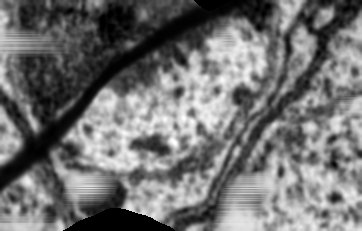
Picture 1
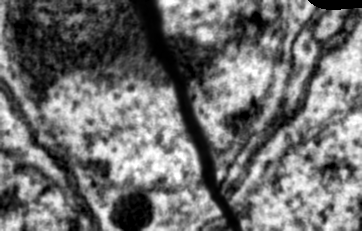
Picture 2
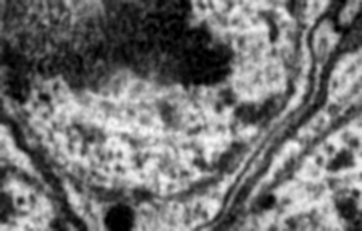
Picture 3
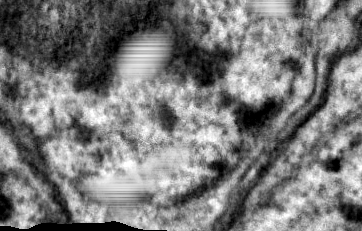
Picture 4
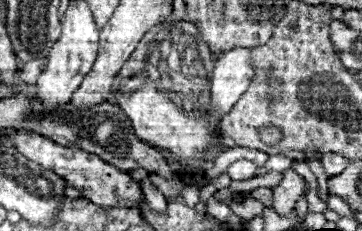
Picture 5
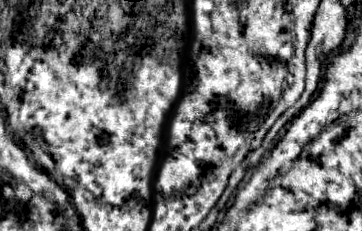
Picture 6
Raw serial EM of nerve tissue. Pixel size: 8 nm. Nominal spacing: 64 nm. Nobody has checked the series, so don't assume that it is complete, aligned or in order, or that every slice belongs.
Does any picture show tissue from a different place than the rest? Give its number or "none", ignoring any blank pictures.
5

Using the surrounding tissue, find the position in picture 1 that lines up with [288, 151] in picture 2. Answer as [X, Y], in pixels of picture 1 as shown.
[293, 128]

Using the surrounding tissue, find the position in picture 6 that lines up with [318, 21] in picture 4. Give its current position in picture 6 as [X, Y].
[302, 17]

